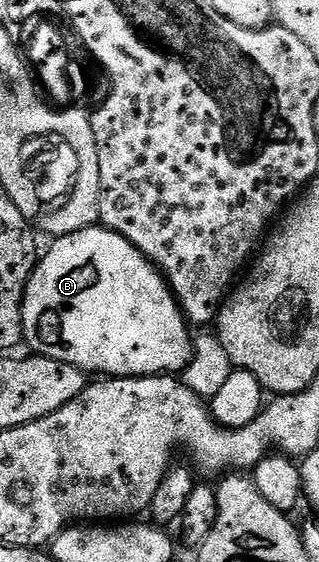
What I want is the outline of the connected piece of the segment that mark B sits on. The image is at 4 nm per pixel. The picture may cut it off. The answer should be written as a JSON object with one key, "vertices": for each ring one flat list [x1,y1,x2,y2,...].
{"vertices":[[92,227,82,229,76,233,70,233,64,237,50,242,51,250,42,254,41,260,31,273,27,284,27,290,23,296,23,339,28,349,34,356,48,357,61,363,69,363,73,367,82,369,88,375,102,375,104,378,113,377,153,377,156,375,179,375,182,374,189,364,192,354,193,333,189,328,189,322,179,308,179,302,175,294,167,288,167,282,163,274,144,257,137,247,133,247,121,235,117,235,112,229]]}

